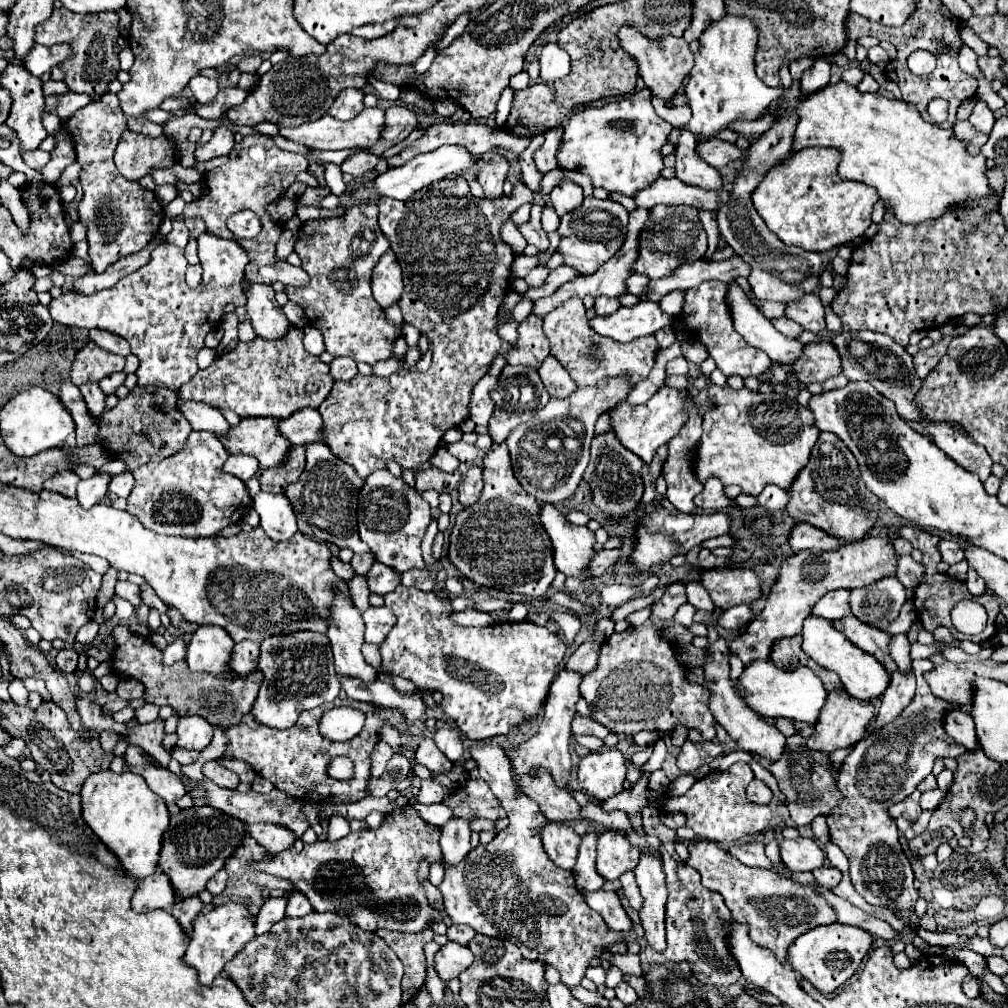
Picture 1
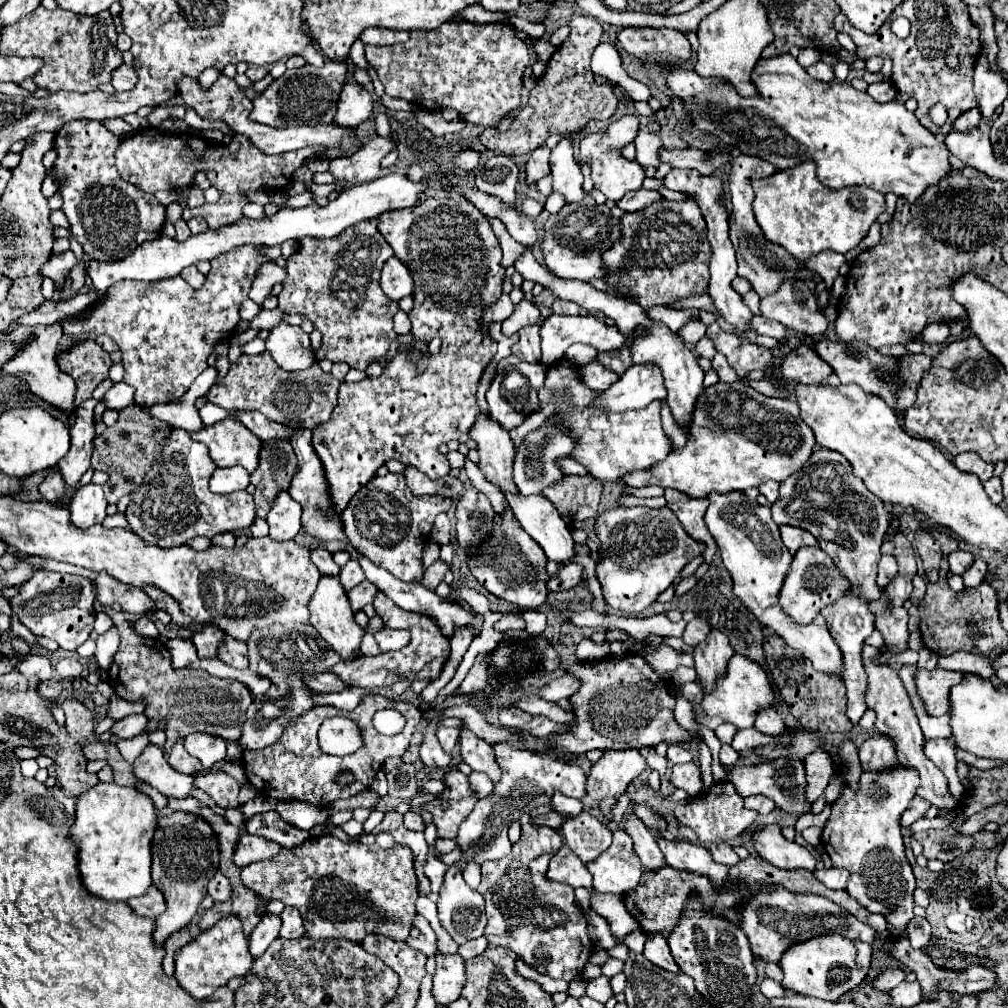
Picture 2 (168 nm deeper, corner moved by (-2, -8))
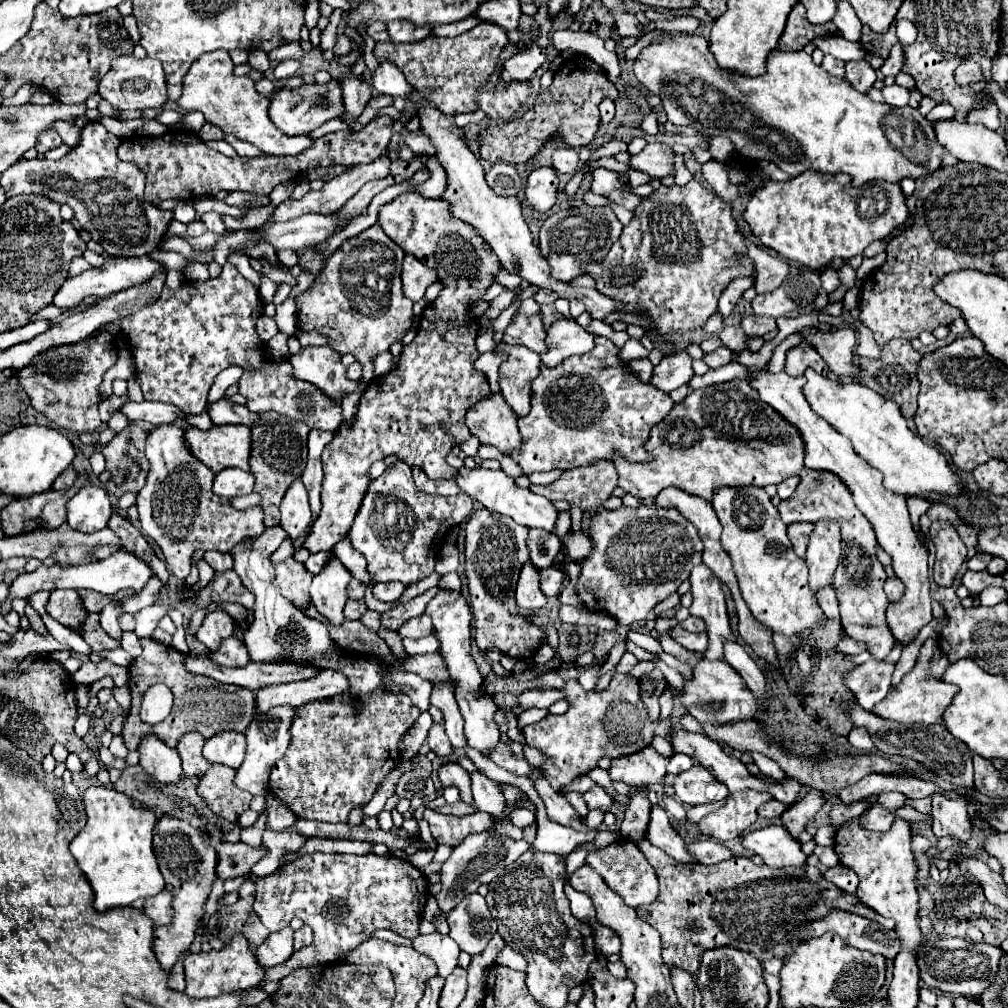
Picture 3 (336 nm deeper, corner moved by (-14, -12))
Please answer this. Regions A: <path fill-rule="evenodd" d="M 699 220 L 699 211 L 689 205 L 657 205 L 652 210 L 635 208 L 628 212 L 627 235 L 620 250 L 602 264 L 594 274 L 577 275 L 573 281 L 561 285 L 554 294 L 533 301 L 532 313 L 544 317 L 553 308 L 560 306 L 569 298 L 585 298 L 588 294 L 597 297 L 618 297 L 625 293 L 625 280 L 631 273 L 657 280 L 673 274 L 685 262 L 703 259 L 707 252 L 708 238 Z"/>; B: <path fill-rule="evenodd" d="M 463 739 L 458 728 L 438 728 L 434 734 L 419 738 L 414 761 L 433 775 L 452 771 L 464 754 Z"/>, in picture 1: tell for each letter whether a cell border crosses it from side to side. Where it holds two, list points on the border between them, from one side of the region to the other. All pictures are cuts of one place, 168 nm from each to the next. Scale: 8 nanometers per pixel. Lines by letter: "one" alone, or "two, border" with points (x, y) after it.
A: two, border (648, 211), (648, 217), (639, 230), (637, 237), (637, 254), (630, 268), (632, 272)
B: two, border (431, 735), (436, 746), (455, 765)

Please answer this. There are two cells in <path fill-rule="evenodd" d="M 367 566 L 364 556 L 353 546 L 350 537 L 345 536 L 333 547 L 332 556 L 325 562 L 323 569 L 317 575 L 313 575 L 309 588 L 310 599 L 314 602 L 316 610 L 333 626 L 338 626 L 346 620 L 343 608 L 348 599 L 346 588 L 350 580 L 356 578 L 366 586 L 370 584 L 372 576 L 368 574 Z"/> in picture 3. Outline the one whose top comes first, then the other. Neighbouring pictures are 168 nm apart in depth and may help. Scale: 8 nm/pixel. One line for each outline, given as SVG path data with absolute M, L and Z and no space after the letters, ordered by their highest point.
M349 536L339 539L339 542L333 547L332 555L341 560L341 563L351 572L352 578L356 578L366 586L370 584L372 576L368 574L367 562L353 546Z
M334 555L328 558L317 575L313 575L309 588L310 599L316 610L333 626L346 620L343 608L348 599L346 588L351 579L351 572Z

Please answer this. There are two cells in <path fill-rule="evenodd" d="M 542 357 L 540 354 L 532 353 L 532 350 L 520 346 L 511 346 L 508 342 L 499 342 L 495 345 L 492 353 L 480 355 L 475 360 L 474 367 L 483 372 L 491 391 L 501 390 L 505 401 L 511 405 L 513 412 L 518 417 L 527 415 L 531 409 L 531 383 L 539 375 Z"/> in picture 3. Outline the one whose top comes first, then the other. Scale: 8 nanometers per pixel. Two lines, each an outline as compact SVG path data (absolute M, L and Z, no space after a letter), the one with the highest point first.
M499 342L495 345L492 353L504 354L504 359L501 364L498 376L500 390L505 398L505 401L511 405L513 412L518 417L527 415L531 409L531 383L539 375L542 357L540 354L532 353L532 350L524 349L520 346L511 346L508 342Z
M486 353L480 355L479 358L475 360L474 367L477 371L485 374L485 377L489 382L490 389L493 392L499 391L500 389L498 373L504 359L506 359L506 355L502 353Z

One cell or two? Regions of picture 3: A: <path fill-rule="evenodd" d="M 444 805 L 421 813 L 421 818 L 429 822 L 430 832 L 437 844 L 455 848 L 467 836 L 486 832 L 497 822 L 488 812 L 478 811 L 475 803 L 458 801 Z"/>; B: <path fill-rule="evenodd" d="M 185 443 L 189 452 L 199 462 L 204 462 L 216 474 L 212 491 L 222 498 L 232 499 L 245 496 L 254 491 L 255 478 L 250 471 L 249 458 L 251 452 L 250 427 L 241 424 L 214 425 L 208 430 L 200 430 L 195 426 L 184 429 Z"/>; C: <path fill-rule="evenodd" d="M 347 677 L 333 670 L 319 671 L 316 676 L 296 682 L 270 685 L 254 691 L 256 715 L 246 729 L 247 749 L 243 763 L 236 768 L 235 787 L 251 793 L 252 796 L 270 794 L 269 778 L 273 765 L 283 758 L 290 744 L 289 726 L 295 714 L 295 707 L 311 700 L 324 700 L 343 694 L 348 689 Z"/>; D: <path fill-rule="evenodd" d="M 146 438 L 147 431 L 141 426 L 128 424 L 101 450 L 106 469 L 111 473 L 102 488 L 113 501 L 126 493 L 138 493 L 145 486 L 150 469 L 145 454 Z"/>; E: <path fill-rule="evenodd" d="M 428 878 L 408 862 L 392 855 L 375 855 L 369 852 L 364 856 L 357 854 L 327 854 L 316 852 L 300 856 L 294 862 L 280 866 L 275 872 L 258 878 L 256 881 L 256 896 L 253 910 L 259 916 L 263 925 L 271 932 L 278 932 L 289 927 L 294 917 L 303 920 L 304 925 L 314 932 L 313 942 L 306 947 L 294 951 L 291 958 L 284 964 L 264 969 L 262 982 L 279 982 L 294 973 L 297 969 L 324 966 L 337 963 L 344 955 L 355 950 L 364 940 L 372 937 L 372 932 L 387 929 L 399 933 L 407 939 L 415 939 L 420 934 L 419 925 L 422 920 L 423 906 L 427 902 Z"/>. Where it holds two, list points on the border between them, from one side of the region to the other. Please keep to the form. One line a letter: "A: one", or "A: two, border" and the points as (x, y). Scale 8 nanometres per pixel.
A: two, border (434, 811), (455, 816), (464, 816), (478, 811)
B: two, border (249, 471), (238, 467), (225, 467), (216, 474)
C: two, border (294, 707), (281, 704), (265, 712), (256, 713)
D: one
E: one

